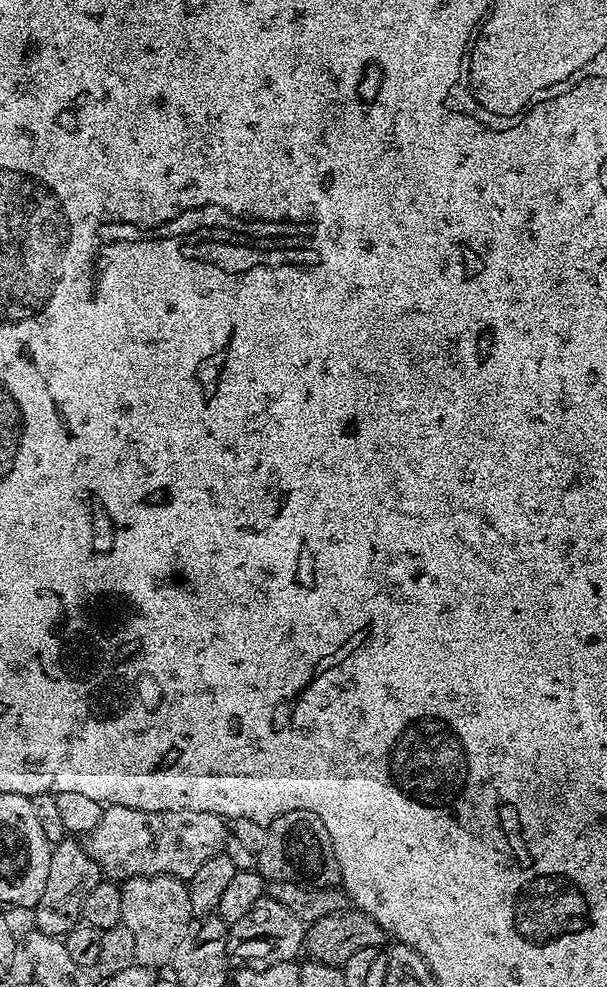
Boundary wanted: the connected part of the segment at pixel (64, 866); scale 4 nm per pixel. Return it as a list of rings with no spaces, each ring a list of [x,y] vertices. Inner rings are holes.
[[[65,838],[55,845],[50,854],[50,874],[46,874],[46,890],[42,890],[42,898],[38,898],[34,909],[35,931],[63,938],[67,932],[74,930],[74,926],[81,923],[84,893],[94,890],[94,886],[100,883],[102,873],[98,862],[94,862],[87,847],[79,839]]]

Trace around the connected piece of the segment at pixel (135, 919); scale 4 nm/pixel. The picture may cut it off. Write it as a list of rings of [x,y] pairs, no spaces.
[[[135,876],[120,884],[120,893],[120,923],[134,937],[136,963],[153,970],[160,970],[163,964],[171,965],[174,950],[178,950],[178,942],[182,942],[189,922],[194,919],[187,883],[177,876]]]

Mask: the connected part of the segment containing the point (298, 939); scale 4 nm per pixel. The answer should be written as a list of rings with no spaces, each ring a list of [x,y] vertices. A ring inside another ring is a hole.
[[[262,899],[254,902],[254,910],[246,918],[230,925],[228,930],[228,963],[233,969],[266,970],[270,966],[291,964],[306,944],[306,925],[278,902]]]

